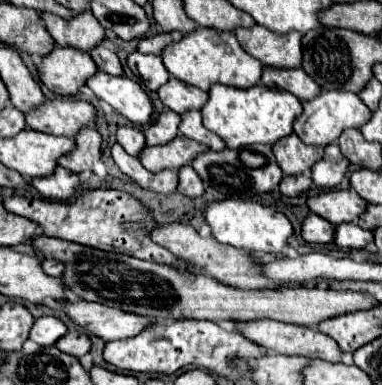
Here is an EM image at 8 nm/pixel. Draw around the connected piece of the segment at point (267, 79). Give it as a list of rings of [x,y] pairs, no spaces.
[[[263,67],[261,81],[267,87],[277,87],[293,93],[301,101],[309,101],[319,95],[321,87],[301,69],[275,69],[275,67]]]

